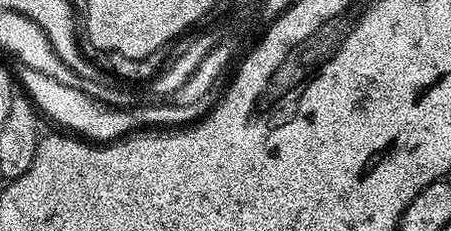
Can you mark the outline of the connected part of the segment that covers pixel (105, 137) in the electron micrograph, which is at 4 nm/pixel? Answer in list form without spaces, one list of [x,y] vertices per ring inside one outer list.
[[[69,86],[69,94],[35,94],[31,102],[46,119],[48,116],[53,123],[60,124],[63,127],[60,129],[66,130],[76,137],[86,138],[91,142],[118,141],[134,130],[142,129],[139,128],[142,124],[187,126],[198,121],[201,116],[199,104],[177,106],[172,102],[166,102],[166,104],[155,104],[152,108],[132,107],[128,110],[127,108],[112,108],[110,104],[102,104],[96,100],[94,102],[81,102],[81,90],[73,90],[73,86]]]

